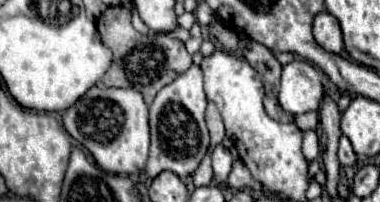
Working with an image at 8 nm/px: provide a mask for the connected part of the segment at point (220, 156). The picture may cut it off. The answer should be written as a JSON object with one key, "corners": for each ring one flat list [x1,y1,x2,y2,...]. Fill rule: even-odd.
{"corners":[[222,144,214,148,212,152,212,168,214,168,214,182,218,182,220,186,226,186,228,174,232,170,234,164,234,156,230,154,230,150,226,150]]}

